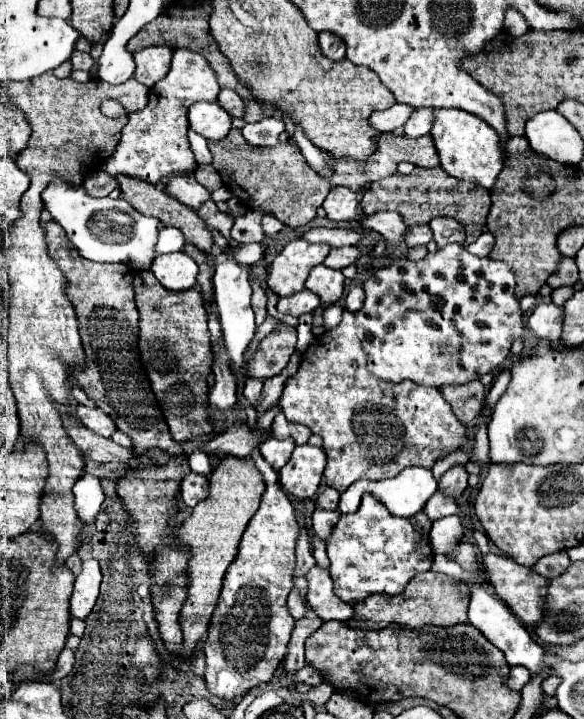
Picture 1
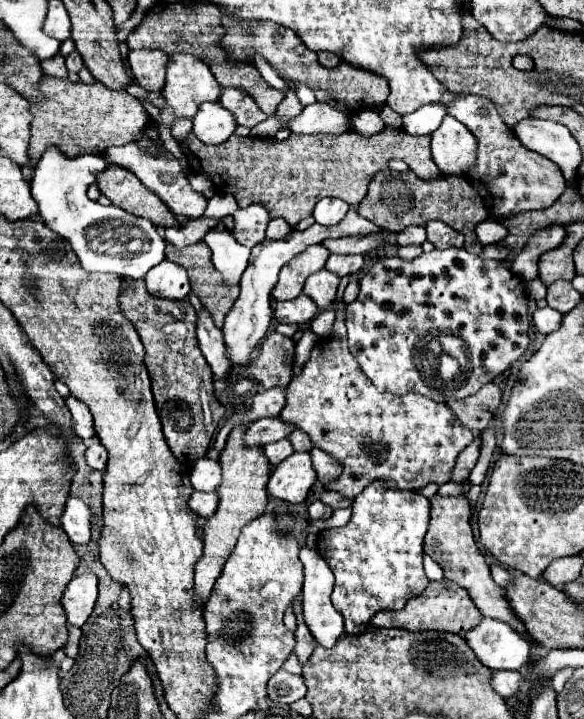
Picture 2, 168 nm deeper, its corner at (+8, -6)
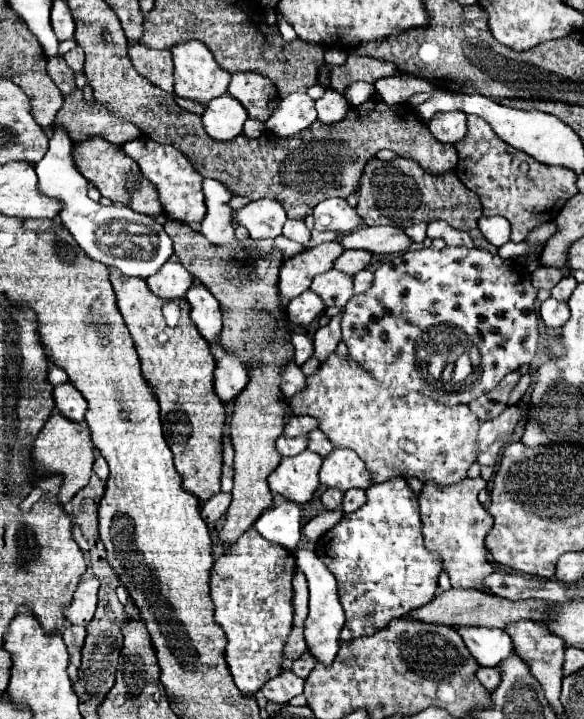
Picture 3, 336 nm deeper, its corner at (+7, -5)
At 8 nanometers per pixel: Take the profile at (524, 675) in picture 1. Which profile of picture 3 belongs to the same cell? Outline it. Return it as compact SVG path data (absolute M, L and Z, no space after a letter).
M478 668L478 672L476 672L476 678L482 682L482 686L486 688L486 690L494 690L494 688L498 688L498 684L500 684L500 680L502 680L502 676L500 676L500 668Z

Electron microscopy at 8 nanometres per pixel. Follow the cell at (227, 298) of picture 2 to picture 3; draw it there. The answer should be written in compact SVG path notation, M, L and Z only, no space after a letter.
M168 220L166 234L174 242L174 256L178 262L198 278L216 300L220 300L224 328L218 336L220 346L238 350L248 364L250 380L244 392L234 400L234 414L230 420L230 440L234 446L234 488L232 502L220 530L220 546L232 548L236 540L270 508L272 494L268 476L276 470L282 456L276 452L276 438L282 434L284 408L280 402L280 368L290 360L292 344L282 300L278 296L280 256L272 248L272 240L244 240L230 246L214 246L200 232L190 230L184 222Z

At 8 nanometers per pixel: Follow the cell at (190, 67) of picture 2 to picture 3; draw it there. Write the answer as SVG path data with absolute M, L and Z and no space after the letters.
M190 40L190 42L178 44L172 48L172 56L174 56L174 94L176 96L194 100L200 104L208 104L212 98L226 94L230 74L216 64L212 52L202 42Z

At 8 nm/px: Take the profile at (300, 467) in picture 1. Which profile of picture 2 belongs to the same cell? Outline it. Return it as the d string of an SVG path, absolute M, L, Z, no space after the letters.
M293 453L273 469L267 493L287 503L303 503L315 481L317 473L311 467L311 455Z

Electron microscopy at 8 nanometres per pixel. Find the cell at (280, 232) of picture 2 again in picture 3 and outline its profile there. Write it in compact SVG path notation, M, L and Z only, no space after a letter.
M286 220L282 234L294 242L300 242L300 244L306 244L310 240L310 230L306 228L304 220Z

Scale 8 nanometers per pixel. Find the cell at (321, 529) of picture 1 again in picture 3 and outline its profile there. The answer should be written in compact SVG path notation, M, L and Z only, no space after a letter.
M328 488L324 494L322 494L322 506L326 510L338 510L340 508L340 502L342 502L342 496L344 492L342 490L336 490L336 488Z

